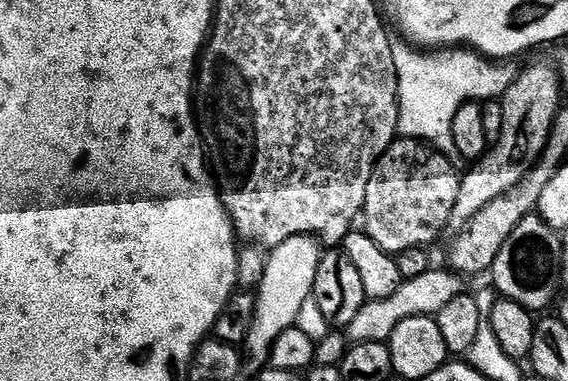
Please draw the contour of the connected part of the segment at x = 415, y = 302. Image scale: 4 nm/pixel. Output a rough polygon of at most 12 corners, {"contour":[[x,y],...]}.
{"contour":[[432,267],[389,299],[367,300],[345,336],[390,342],[397,323],[435,317],[464,278]]}

